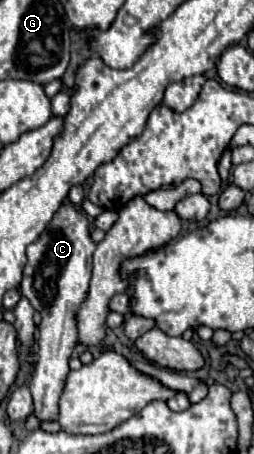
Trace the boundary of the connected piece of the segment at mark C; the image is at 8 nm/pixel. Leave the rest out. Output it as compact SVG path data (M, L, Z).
M64 203L48 229L40 235L36 243L32 243L28 263L24 267L24 279L20 283L22 295L32 303L36 311L42 313L42 321L38 325L40 331L40 361L36 365L34 377L30 381L30 391L34 397L34 413L40 421L56 421L58 419L58 399L70 371L68 359L78 345L78 311L82 301L88 295L88 283L92 273L92 253L94 241L88 233L86 215L76 211L72 203Z

